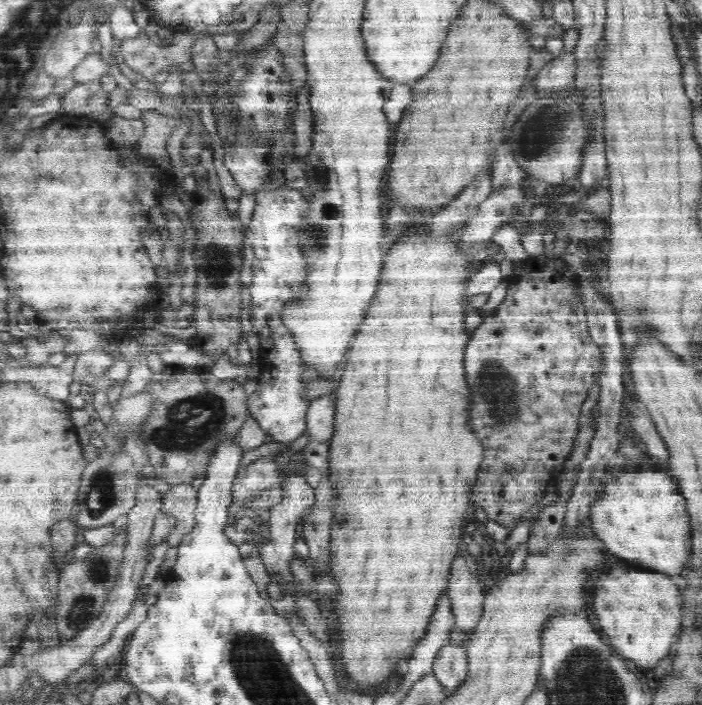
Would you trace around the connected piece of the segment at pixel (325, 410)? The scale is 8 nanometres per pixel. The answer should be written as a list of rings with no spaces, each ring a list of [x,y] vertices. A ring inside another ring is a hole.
[[[323,395],[312,401],[306,410],[305,424],[308,442],[329,442],[335,430],[335,402],[332,396]]]

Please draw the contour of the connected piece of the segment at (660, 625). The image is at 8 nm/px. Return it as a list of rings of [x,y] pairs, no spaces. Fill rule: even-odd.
[[[616,568],[600,578],[594,610],[618,654],[644,668],[656,666],[658,660],[668,656],[672,644],[680,638],[682,594],[668,574]]]

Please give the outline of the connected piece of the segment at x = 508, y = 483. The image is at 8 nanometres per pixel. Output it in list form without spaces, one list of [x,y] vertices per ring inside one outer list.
[[[538,254],[527,257],[525,260],[517,262],[513,268],[514,272],[505,281],[507,283],[507,293],[500,305],[488,316],[472,334],[470,346],[466,348],[466,376],[470,378],[470,386],[474,386],[474,426],[478,426],[478,434],[482,434],[482,444],[486,447],[484,450],[483,462],[476,471],[476,478],[471,490],[470,503],[482,512],[490,520],[500,523],[511,530],[517,523],[520,514],[530,508],[530,504],[536,498],[546,494],[548,487],[556,483],[558,476],[563,471],[567,455],[572,449],[572,442],[578,429],[578,418],[580,410],[583,408],[590,390],[594,384],[601,380],[601,374],[604,372],[604,359],[600,343],[592,338],[587,323],[585,306],[580,297],[576,297],[576,284],[579,275],[570,269],[568,264],[560,259],[560,255]]]

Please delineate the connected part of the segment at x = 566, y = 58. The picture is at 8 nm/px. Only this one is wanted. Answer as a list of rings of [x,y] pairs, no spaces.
[[[576,47],[570,54],[559,54],[549,60],[545,67],[536,75],[535,86],[537,93],[542,90],[570,89],[574,83],[577,70]]]

